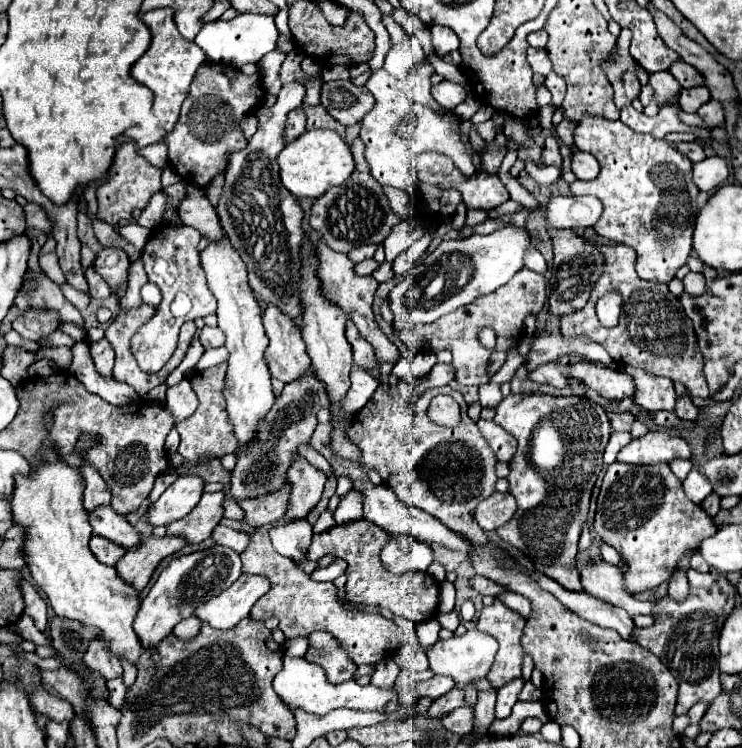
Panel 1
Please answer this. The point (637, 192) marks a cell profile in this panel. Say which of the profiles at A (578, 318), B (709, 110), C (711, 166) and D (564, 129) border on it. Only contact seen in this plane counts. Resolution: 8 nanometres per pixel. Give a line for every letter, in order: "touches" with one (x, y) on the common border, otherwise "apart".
A: touches (635, 264)
B: apart
C: touches (693, 180)
D: touches (572, 133)

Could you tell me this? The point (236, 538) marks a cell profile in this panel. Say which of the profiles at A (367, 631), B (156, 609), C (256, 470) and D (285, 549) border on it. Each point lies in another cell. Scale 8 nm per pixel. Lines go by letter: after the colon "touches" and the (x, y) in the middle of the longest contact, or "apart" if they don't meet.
A: touches (247, 545)
B: touches (228, 547)
C: apart
D: apart

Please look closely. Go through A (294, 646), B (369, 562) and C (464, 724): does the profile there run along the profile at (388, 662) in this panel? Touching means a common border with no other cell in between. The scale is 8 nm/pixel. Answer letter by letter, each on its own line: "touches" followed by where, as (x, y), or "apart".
A: apart
B: apart
C: apart

